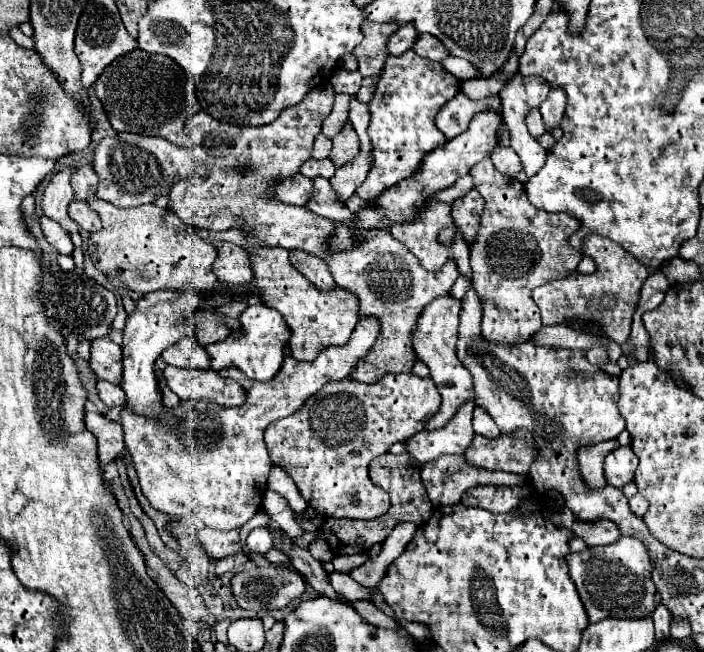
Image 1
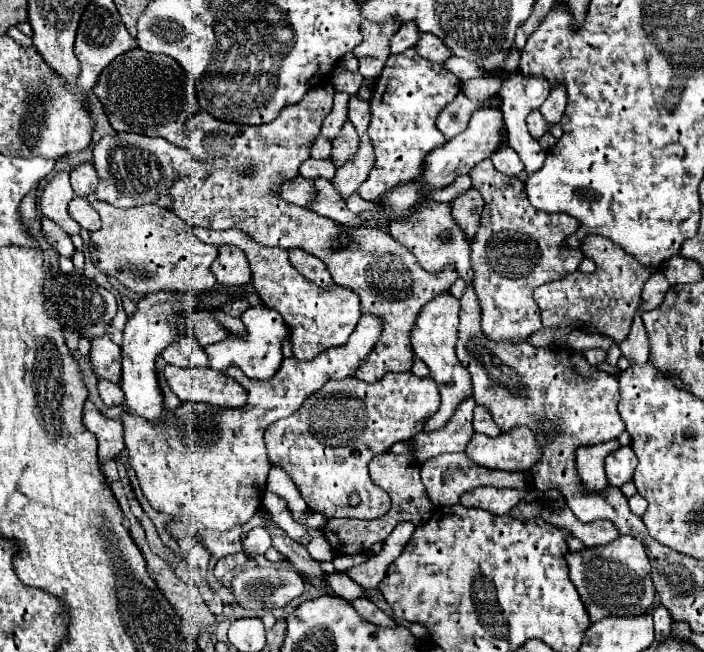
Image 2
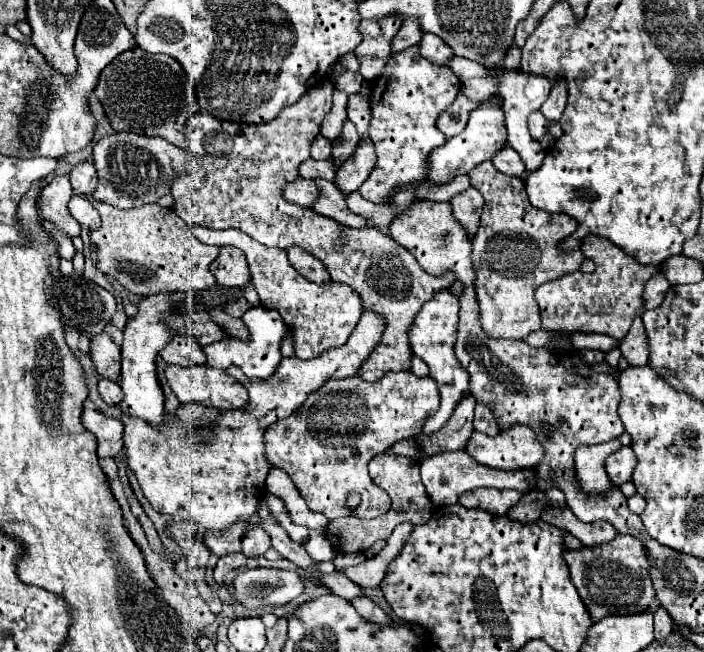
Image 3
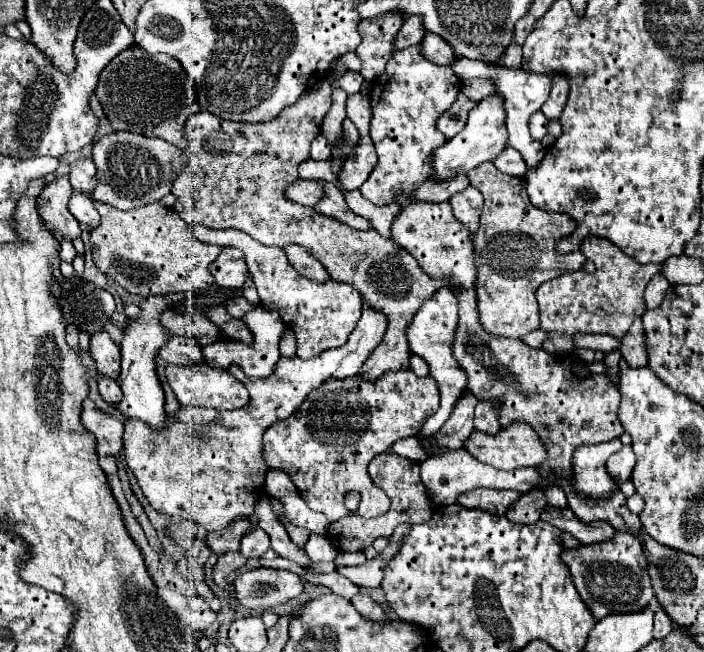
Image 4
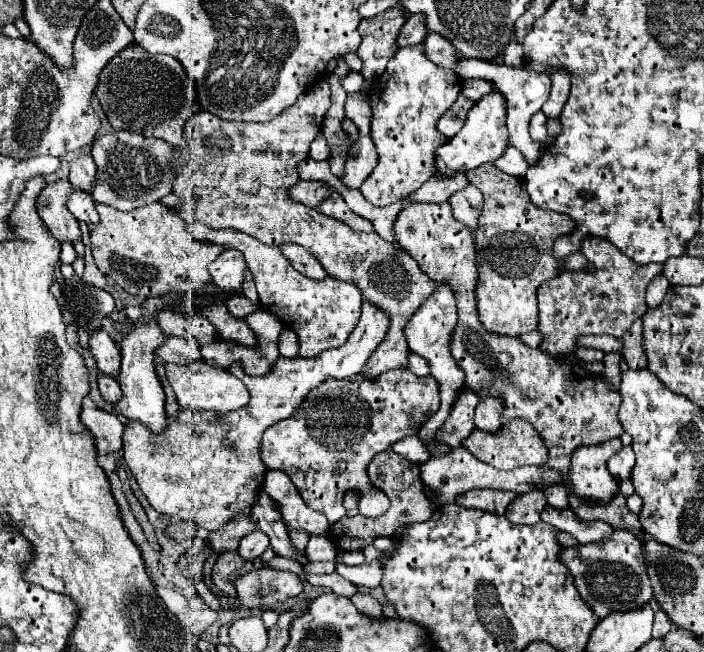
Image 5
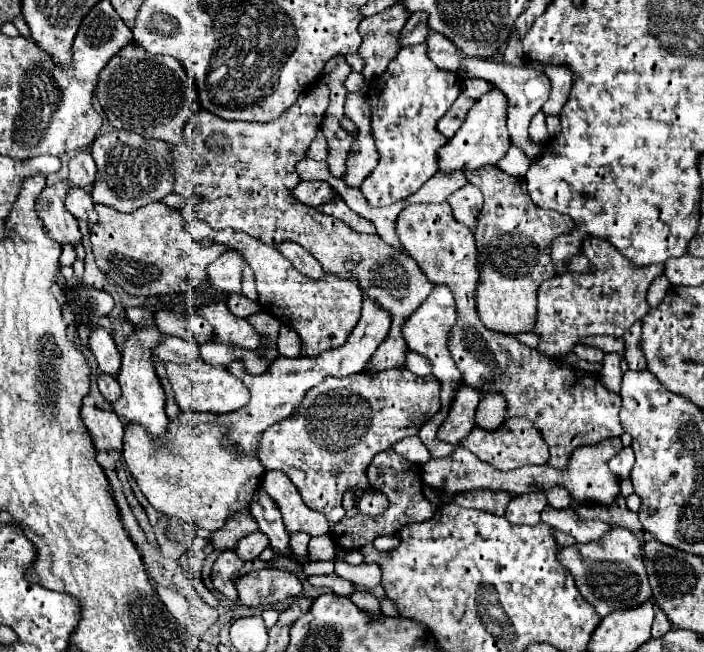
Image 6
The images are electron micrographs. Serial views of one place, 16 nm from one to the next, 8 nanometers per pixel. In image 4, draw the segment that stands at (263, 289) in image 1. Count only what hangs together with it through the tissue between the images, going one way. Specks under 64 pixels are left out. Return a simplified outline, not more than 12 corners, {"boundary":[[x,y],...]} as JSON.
{"boundary":[[190,230],[244,252],[260,304],[294,332],[298,358],[346,344],[362,298],[316,284],[282,248],[240,230]]}

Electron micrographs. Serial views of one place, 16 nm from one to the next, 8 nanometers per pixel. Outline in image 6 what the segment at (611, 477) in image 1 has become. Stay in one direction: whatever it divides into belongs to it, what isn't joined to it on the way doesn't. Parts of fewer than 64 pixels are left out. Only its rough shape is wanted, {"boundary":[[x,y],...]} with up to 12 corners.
{"boundary":[[630,446],[622,448],[608,462],[618,478],[628,478],[634,452]]}

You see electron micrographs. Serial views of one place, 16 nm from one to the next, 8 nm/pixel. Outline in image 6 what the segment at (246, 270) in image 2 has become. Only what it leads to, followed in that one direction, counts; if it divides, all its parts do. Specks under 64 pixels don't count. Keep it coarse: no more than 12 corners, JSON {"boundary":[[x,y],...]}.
{"boundary":[[226,250],[208,266],[210,284],[226,294],[238,292],[242,254]]}

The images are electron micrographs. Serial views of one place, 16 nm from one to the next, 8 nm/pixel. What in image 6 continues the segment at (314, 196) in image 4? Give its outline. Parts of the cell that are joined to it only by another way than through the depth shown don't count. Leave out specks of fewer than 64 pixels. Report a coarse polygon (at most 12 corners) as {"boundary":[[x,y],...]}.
{"boundary":[[304,182],[292,188],[302,204],[318,208],[332,198],[328,182]]}

